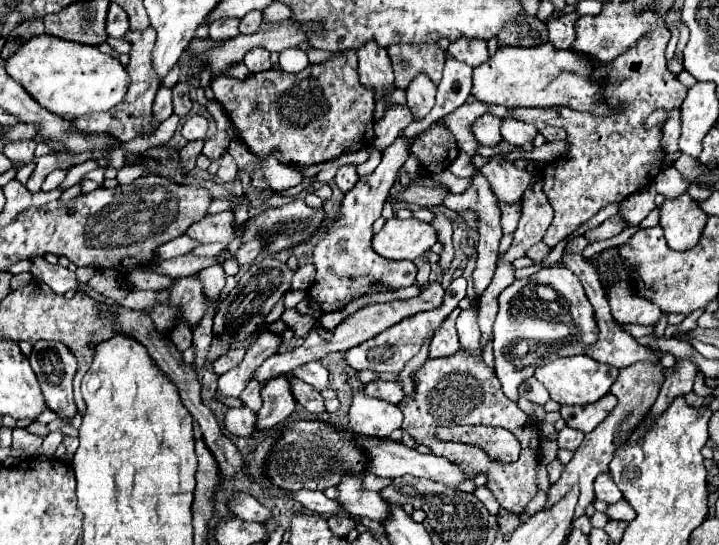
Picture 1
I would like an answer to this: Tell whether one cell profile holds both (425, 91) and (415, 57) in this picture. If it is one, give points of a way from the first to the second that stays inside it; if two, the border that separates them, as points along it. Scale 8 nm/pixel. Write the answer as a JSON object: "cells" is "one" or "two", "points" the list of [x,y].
{"cells":"two","points":[[405,90],[408,90],[412,81],[415,81],[415,78],[421,75],[428,76],[429,80],[432,80],[432,83],[437,86]]}

